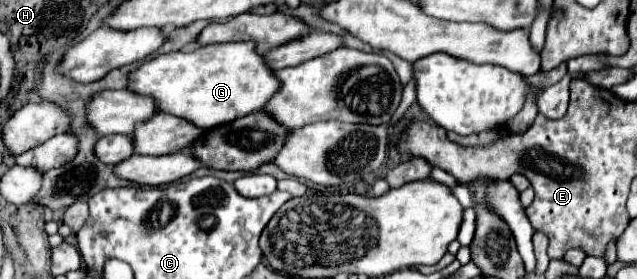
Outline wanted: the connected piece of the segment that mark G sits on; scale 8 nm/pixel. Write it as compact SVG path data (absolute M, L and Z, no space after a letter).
M253 41L203 45L191 51L175 51L145 61L129 75L129 89L157 99L161 111L193 121L201 129L213 129L265 107L281 89L281 81L257 53Z

